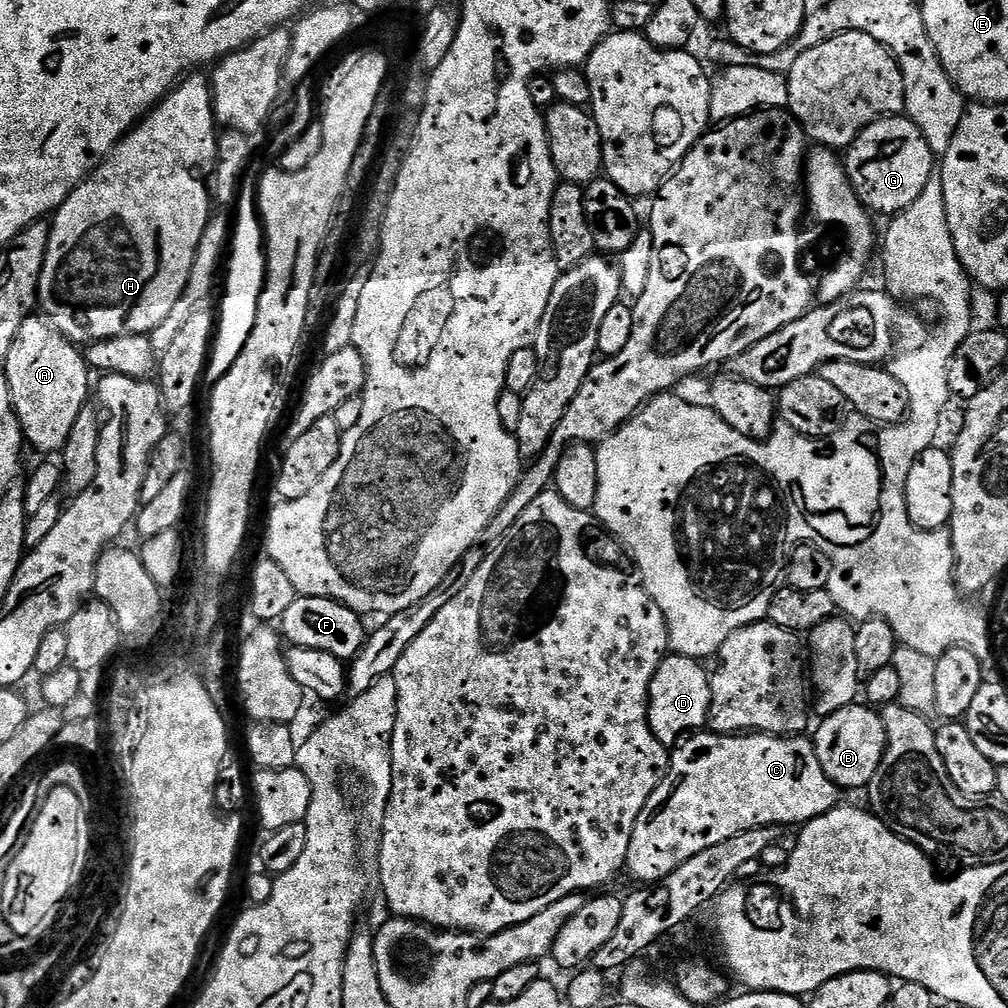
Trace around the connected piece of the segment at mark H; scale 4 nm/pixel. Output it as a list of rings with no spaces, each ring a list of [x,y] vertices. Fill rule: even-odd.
[[[200,74],[185,75],[117,142],[110,155],[51,217],[38,304],[50,323],[77,346],[91,346],[97,340],[115,336],[151,334],[166,322],[188,285],[196,251],[210,219],[209,180],[217,162],[218,137],[209,77],[196,75]]]

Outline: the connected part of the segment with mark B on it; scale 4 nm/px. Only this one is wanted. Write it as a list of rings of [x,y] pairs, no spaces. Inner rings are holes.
[[[857,702],[823,717],[819,723],[814,743],[818,760],[822,762],[828,777],[842,790],[867,789],[889,746],[883,715],[875,707]]]

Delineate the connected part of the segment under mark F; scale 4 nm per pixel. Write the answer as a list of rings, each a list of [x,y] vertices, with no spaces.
[[[297,595],[294,602],[286,609],[286,614],[278,621],[279,631],[283,639],[294,648],[309,648],[310,650],[326,650],[326,654],[334,654],[339,660],[351,662],[364,648],[366,627],[362,621],[361,613],[350,610],[342,602],[331,600],[325,596]]]

